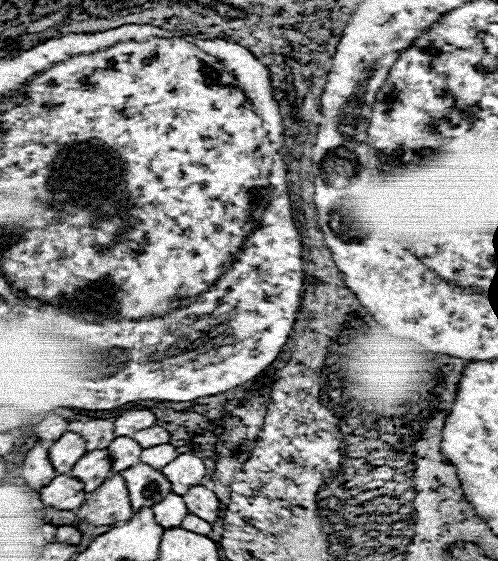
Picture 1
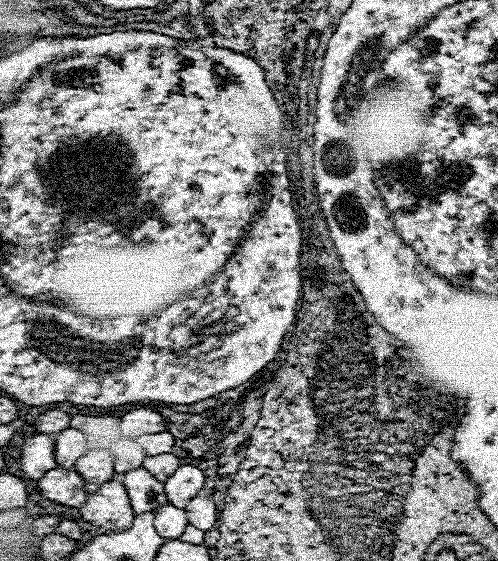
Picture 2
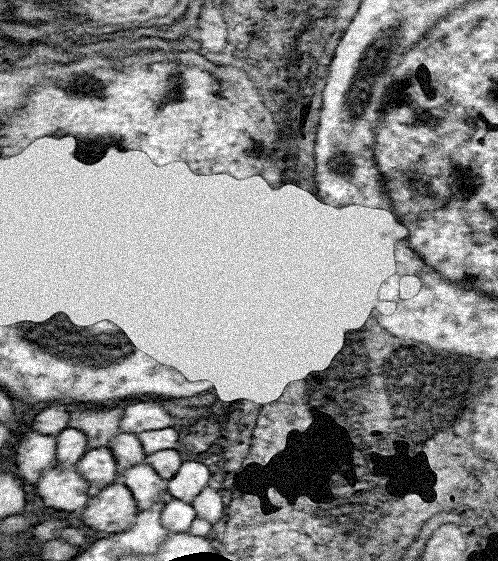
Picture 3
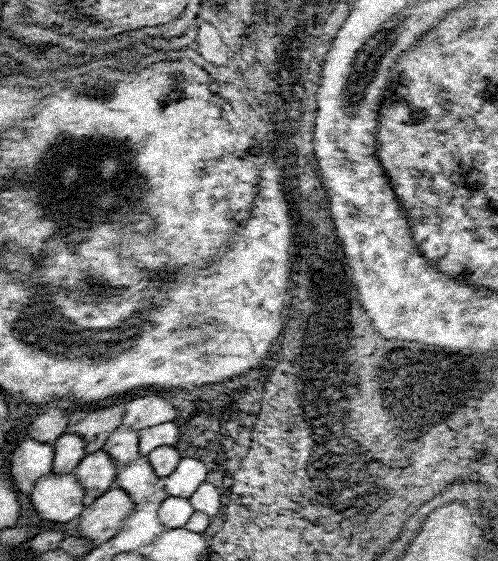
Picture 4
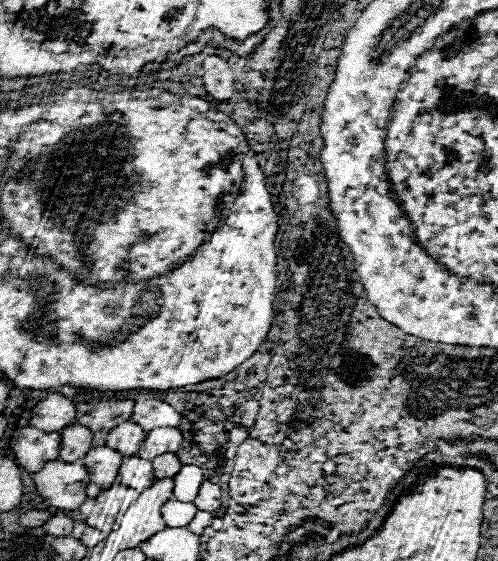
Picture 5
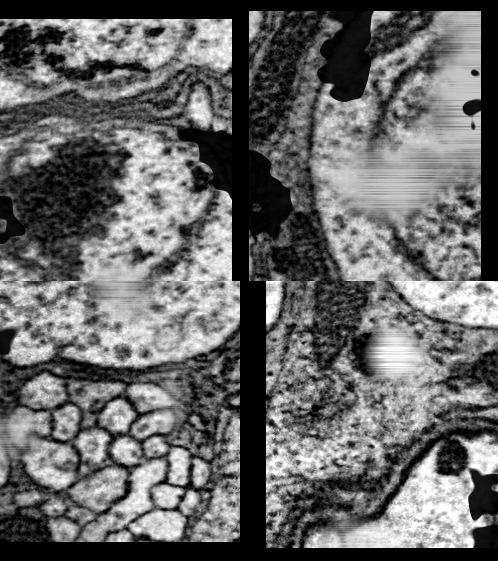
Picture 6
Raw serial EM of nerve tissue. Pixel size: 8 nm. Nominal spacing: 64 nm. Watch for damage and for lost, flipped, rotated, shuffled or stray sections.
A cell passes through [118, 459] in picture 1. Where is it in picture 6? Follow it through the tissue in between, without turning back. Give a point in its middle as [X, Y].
[118, 415]

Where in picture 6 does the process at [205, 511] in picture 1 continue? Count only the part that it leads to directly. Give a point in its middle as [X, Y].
[200, 474]

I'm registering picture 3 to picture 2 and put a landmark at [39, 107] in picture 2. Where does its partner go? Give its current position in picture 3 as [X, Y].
[42, 110]

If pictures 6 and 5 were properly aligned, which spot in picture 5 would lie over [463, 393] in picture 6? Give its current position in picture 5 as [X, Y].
[447, 407]

